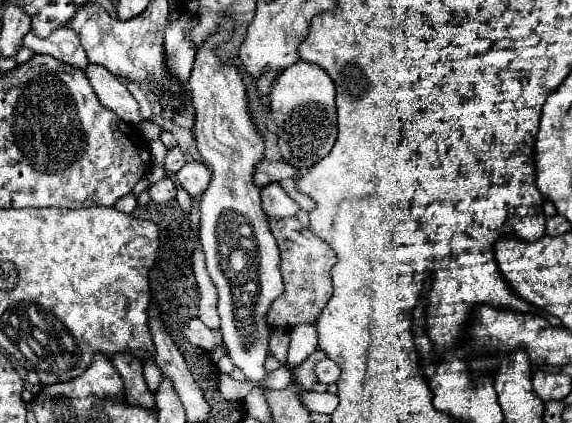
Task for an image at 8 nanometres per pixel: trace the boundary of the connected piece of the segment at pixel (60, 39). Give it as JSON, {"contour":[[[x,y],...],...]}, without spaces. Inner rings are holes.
{"contour":[[[57,28],[47,38],[39,38],[29,30],[27,36],[23,36],[23,48],[29,48],[35,54],[49,54],[81,70],[85,70],[87,66],[87,56],[79,44],[79,36],[69,28]]]}

